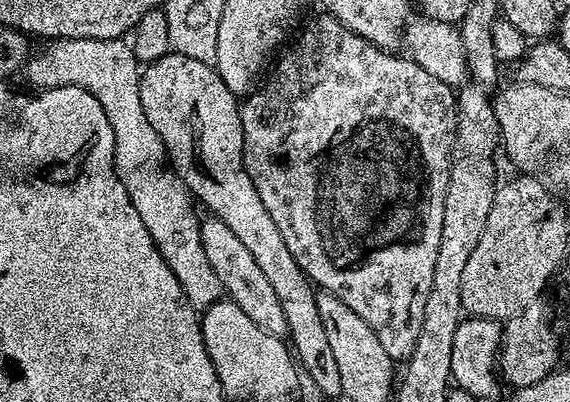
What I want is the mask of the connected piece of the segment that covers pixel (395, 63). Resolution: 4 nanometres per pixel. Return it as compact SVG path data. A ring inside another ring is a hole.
M321 16L299 35L298 42L275 63L270 78L268 73L265 80L241 102L244 167L268 215L272 215L280 235L284 235L284 243L288 243L292 259L300 263L306 276L319 290L336 295L336 299L352 307L352 311L356 311L356 315L360 315L360 319L364 319L364 323L376 331L376 339L380 339L390 358L402 363L409 358L418 342L428 291L436 271L436 255L440 251L440 235L444 227L444 199L450 182L450 154L454 148L454 133L458 129L458 99L448 83L442 83L430 75L409 56L397 57L397 52L378 49L372 42L341 25L335 17Z

